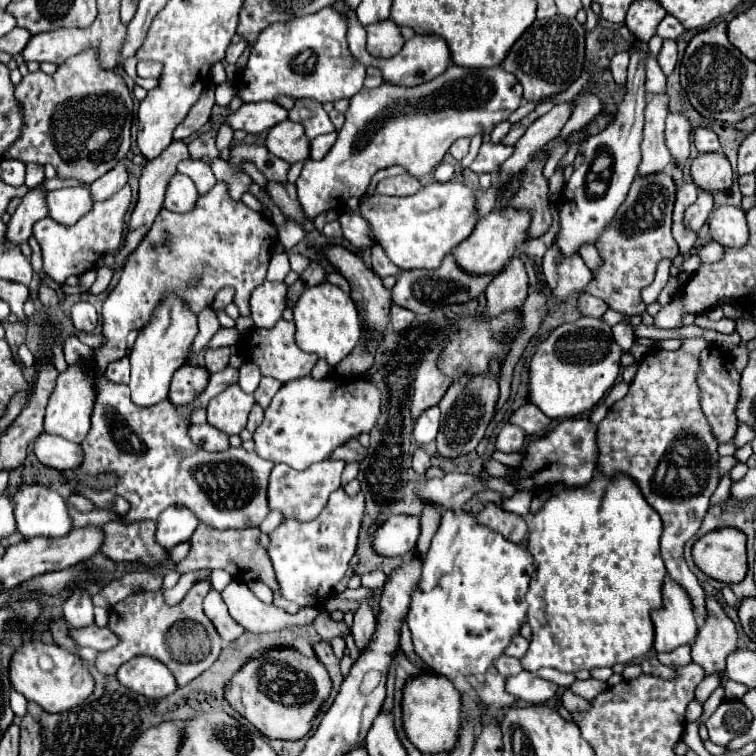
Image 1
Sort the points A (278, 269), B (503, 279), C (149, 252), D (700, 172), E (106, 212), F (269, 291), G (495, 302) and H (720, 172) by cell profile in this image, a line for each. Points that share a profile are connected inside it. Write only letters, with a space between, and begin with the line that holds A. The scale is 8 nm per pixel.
A
B G
C
D H
E
F

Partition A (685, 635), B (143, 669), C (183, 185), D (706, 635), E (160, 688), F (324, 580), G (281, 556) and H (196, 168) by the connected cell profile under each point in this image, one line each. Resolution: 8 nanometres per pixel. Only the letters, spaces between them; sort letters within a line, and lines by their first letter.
A
B E
C
D
F G
H

